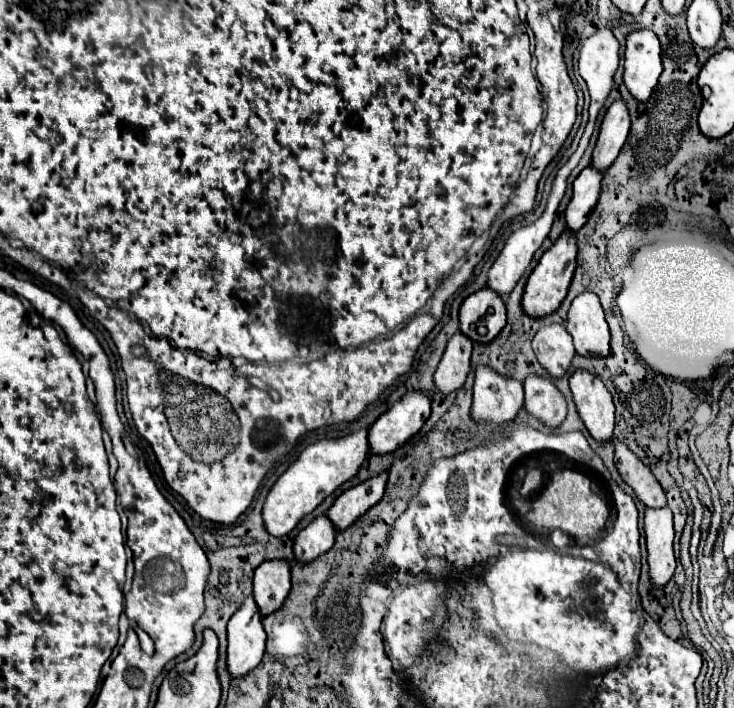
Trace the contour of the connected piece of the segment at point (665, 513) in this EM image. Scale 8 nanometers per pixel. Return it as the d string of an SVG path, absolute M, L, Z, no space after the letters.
M669 507L645 509L645 541L647 541L647 561L649 577L657 587L663 587L675 571L673 555L673 511Z

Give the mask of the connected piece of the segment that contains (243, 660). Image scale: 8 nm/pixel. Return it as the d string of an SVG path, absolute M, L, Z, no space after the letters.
M247 597L243 605L227 623L229 647L227 647L227 665L233 677L245 675L259 665L265 651L265 629L263 617L253 597Z

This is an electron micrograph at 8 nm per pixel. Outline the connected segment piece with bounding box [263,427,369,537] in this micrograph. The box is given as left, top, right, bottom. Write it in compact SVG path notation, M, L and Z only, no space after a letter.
M361 427L359 431L339 437L339 439L321 439L303 449L303 453L297 457L293 465L277 479L277 483L271 487L265 505L263 505L263 521L265 529L273 537L287 535L303 515L311 513L327 495L331 495L339 485L349 481L365 461L369 453L369 441L367 441L367 427Z

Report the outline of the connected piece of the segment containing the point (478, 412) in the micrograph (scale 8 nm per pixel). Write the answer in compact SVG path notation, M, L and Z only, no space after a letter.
M487 365L475 367L473 407L471 415L477 421L505 423L515 419L523 407L523 383L513 377L503 377Z

